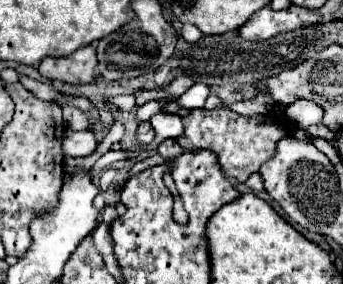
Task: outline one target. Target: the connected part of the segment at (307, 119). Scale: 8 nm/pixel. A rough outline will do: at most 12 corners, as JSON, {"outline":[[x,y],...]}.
{"outline":[[298,98],[286,106],[286,118],[298,126],[320,126],[324,108]]}

